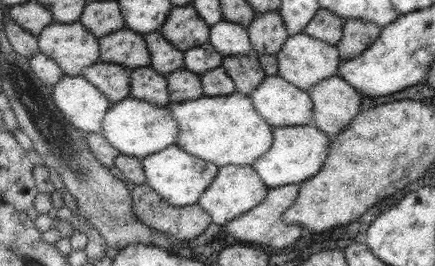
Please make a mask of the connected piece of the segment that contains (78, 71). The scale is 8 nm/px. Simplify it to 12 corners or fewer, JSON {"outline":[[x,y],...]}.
{"outline":[[80,21],[47,25],[38,47],[70,76],[101,61]]}

